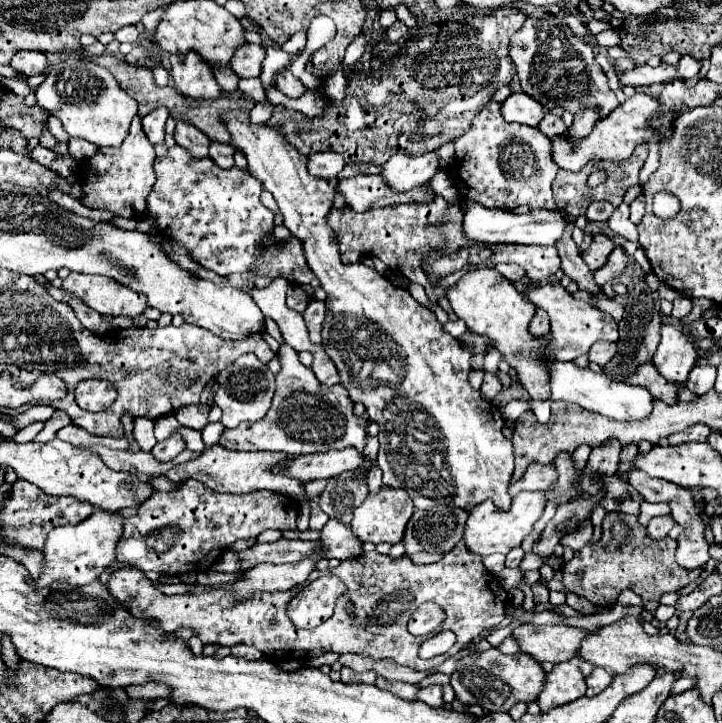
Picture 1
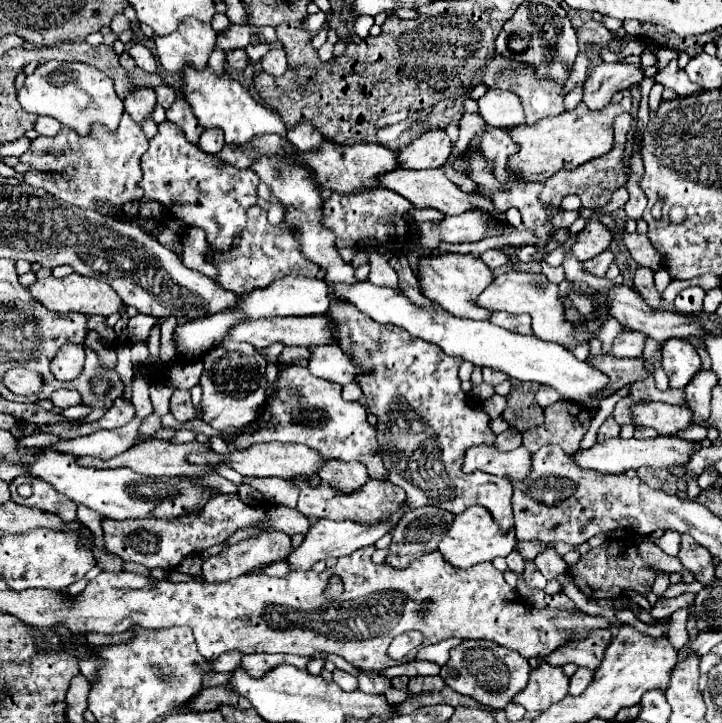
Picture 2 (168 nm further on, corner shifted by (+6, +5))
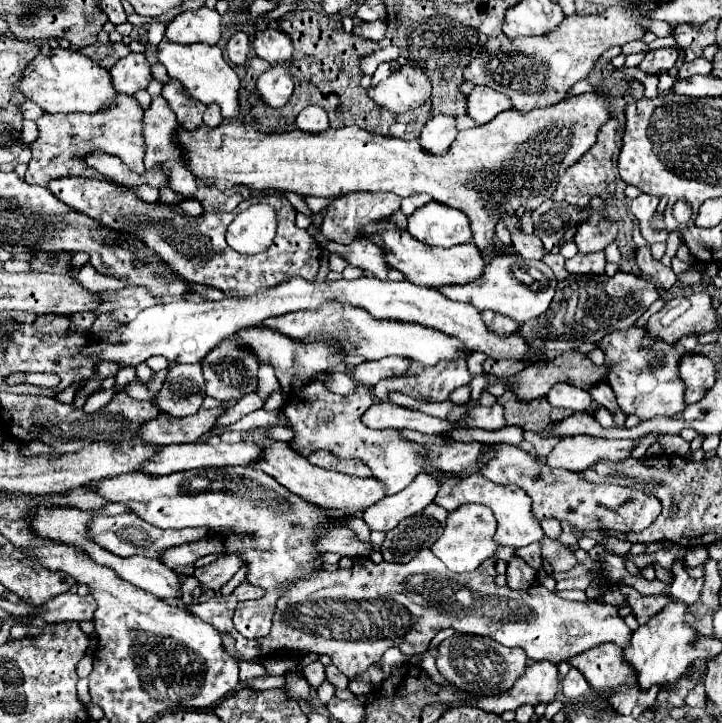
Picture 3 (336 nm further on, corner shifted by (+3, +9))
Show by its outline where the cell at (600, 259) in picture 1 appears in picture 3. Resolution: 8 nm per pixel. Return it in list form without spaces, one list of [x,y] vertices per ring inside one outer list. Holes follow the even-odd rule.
[[[591,214],[587,220],[579,224],[575,234],[575,244],[579,252],[591,254],[605,250],[617,236],[617,224],[601,214]]]

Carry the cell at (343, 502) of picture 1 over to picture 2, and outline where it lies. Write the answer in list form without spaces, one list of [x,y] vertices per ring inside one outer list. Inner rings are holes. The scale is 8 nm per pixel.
[[[332,460],[332,462],[324,464],[322,468],[318,468],[318,476],[322,480],[334,484],[334,488],[340,488],[340,490],[356,490],[370,478],[364,464],[338,462],[338,460]]]

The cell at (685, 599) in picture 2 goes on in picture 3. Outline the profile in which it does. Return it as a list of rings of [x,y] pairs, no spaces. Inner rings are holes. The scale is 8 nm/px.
[[[619,586],[623,596],[627,596],[627,604],[635,612],[639,624],[645,624],[653,614],[661,612],[669,602],[673,602],[671,596],[643,596],[633,586]]]

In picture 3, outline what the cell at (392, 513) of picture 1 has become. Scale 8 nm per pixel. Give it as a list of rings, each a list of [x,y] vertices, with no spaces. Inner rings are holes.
[[[265,428],[249,430],[247,436],[245,436],[245,442],[253,442],[263,450],[259,460],[257,460],[259,470],[263,470],[271,478],[275,478],[289,492],[301,496],[303,500],[307,500],[311,504],[317,504],[319,508],[341,510],[341,512],[353,516],[353,514],[363,512],[371,504],[379,502],[381,498],[385,498],[387,488],[383,488],[381,480],[377,480],[377,478],[355,478],[355,476],[329,472],[329,470],[323,470],[319,466],[313,466],[313,464],[309,464],[309,460],[305,456],[297,454],[295,450],[291,450],[291,446],[287,442],[277,442],[277,440],[267,438]]]

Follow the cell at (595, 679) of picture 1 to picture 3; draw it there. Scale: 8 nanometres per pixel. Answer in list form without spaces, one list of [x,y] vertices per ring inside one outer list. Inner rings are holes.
[[[571,668],[569,674],[561,680],[561,688],[563,688],[563,694],[567,696],[567,700],[577,700],[579,696],[583,696],[589,690],[589,684],[577,668]]]

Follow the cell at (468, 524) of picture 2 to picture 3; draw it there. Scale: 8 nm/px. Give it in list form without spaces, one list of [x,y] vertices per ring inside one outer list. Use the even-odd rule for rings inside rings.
[[[467,504],[463,508],[457,508],[447,516],[447,526],[441,538],[431,546],[433,554],[443,560],[443,564],[453,572],[471,572],[475,570],[483,560],[493,558],[497,552],[497,544],[493,540],[495,534],[495,518],[491,516],[491,510],[481,504]]]

